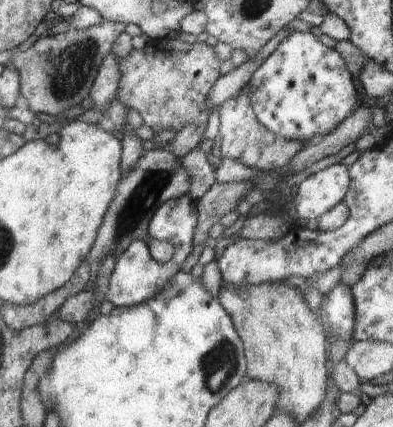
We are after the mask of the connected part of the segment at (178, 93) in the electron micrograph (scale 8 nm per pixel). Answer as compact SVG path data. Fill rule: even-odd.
M173 38L158 41L149 40L144 48L133 49L129 56L118 58L118 63L121 78L117 97L128 108L133 108L139 112L143 118L143 125L152 128L154 132L168 128L174 128L177 132L184 126L198 125L199 123L207 126L209 114L216 109L208 104L207 95L221 76L219 68L222 64L211 45L201 42L190 44Z

